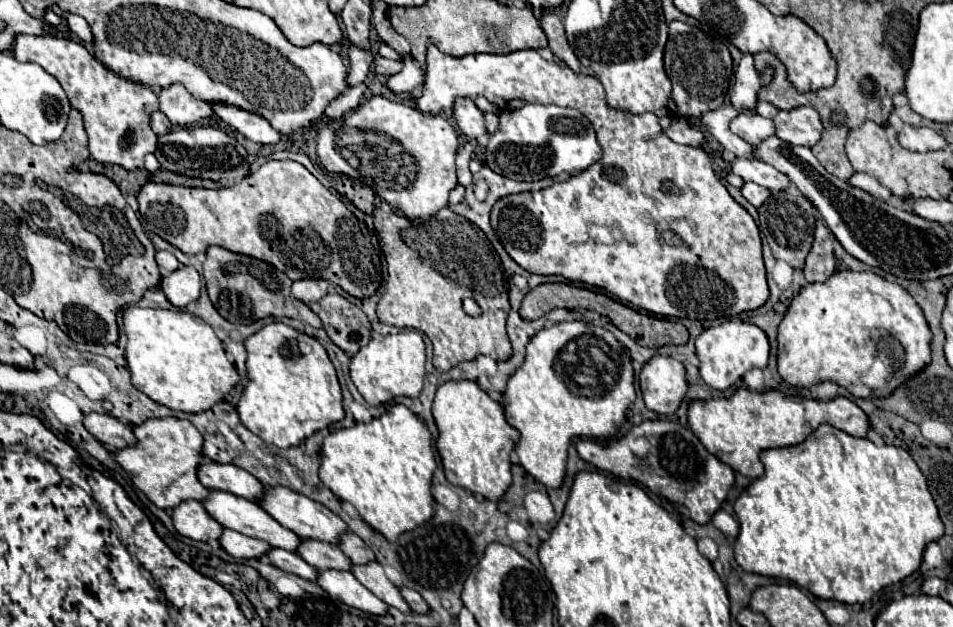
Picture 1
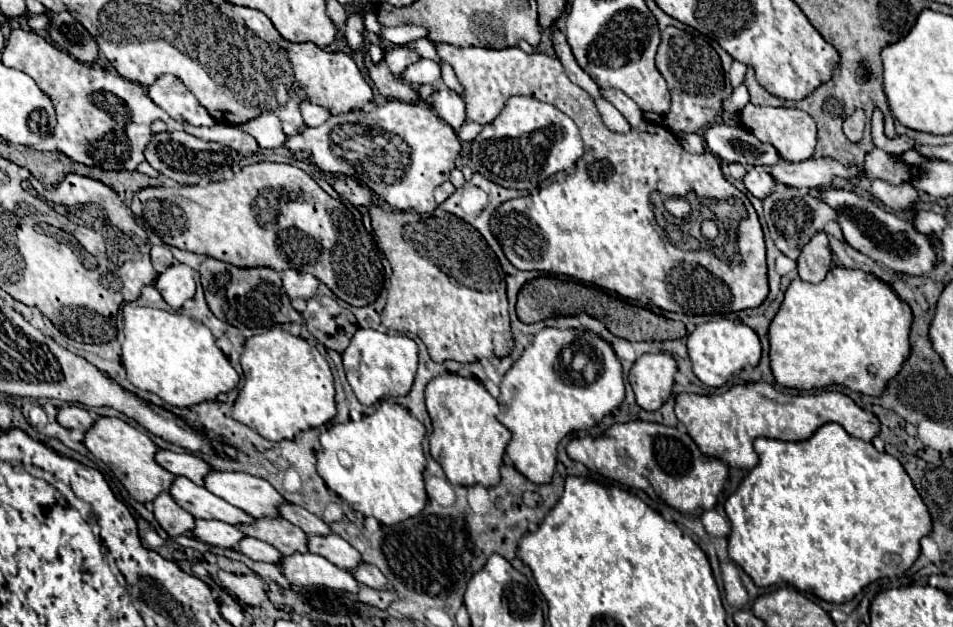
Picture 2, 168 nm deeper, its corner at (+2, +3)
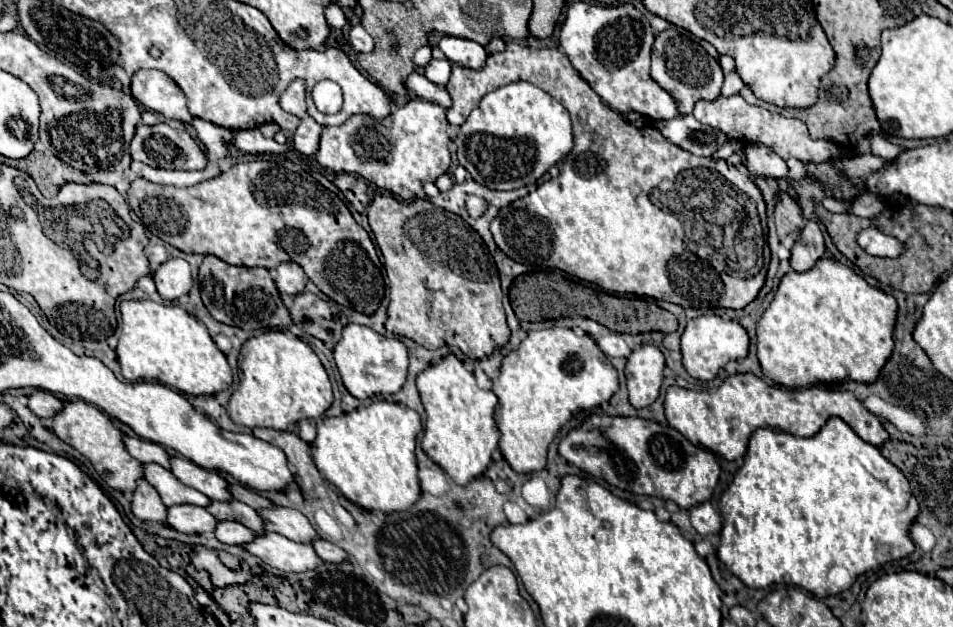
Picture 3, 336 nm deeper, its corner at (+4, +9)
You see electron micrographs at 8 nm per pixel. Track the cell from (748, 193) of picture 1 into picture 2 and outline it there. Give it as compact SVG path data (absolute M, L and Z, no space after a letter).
M753 166L753 168L749 168L749 172L745 174L743 182L745 182L745 188L747 188L753 196L757 196L757 198L761 198L761 200L763 200L765 196L769 196L771 190L773 190L773 186L777 184L767 166Z

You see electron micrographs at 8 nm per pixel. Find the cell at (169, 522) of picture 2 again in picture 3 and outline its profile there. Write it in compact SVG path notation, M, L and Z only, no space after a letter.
M145 478L137 482L131 508L133 508L133 514L145 522L165 522L167 518L167 506L161 502L161 496Z

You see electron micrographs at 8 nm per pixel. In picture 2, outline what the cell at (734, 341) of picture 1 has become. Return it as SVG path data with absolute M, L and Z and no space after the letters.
M727 318L699 324L687 338L687 350L693 364L693 374L705 386L713 386L713 388L723 386L731 374L743 370L745 366L757 366L761 358L761 342L757 334L749 326Z

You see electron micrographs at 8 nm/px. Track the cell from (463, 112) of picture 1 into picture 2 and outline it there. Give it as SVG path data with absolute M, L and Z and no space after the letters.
M439 86L433 94L431 94L431 106L435 108L435 112L451 126L451 128L461 128L465 122L465 104L463 98L449 90L447 86Z

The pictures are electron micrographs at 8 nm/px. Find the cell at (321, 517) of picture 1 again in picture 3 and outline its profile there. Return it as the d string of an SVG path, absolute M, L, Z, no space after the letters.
M173 456L171 458L171 472L183 484L203 492L211 500L219 500L219 502L235 500L233 494L229 492L229 482L223 476L219 476L219 472L201 468L195 462L191 462L191 460L183 458L183 456Z

